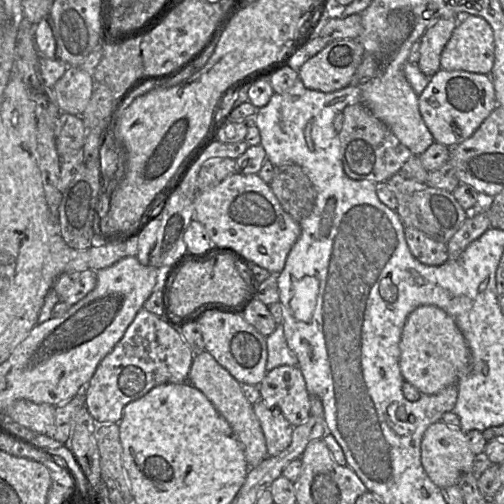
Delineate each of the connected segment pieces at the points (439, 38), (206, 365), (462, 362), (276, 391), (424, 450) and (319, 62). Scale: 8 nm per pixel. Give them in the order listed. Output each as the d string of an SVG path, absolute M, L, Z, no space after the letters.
M456 17L440 18L429 27L420 40L420 58L417 62L419 69L428 77L432 77L441 69L440 57L449 41L458 21Z
M205 350L194 356L189 382L205 393L216 409L229 422L243 445L250 468L258 466L270 456L260 420L254 411L254 405L245 396L242 384L225 367L219 364L208 351Z
M433 305L419 306L409 314L402 331L400 351L403 378L427 395L457 384L471 363L469 346L454 319Z
M280 365L268 371L259 390L265 403L280 408L293 425L302 425L310 418L310 393L298 365Z
M441 421L431 424L424 433L421 443L421 461L429 478L440 489L458 485L460 478L473 472L475 454L471 451L466 433L461 428L449 426Z
M357 39L330 41L312 57L299 59L298 76L307 89L324 93L351 84L365 50Z

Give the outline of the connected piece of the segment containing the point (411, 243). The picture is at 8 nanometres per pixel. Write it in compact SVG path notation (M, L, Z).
M405 227L405 240L414 257L423 264L435 266L449 259L446 243L434 240L414 227Z

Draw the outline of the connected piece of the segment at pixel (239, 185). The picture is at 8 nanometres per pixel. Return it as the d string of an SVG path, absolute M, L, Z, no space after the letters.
M233 173L213 188L199 191L193 199L194 218L206 229L213 244L227 245L265 268L279 274L301 228L286 213L269 184L258 174Z

